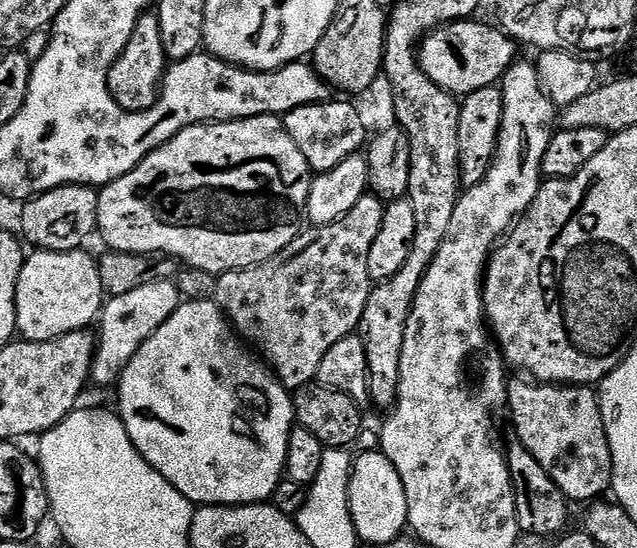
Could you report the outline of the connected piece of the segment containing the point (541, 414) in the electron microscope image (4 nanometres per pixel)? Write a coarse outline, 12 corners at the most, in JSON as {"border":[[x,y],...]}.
{"border":[[509,385],[523,444],[567,500],[610,488],[590,386]]}

